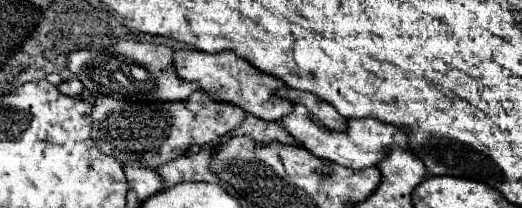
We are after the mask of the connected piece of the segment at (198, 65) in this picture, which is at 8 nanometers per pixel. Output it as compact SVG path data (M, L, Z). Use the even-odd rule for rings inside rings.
M175 49L173 51L173 67L175 73L185 81L199 83L199 91L207 93L215 101L239 105L245 113L261 117L265 121L279 121L293 109L293 103L275 95L283 83L267 73L259 73L251 63L243 61L235 53L199 53L195 49Z

